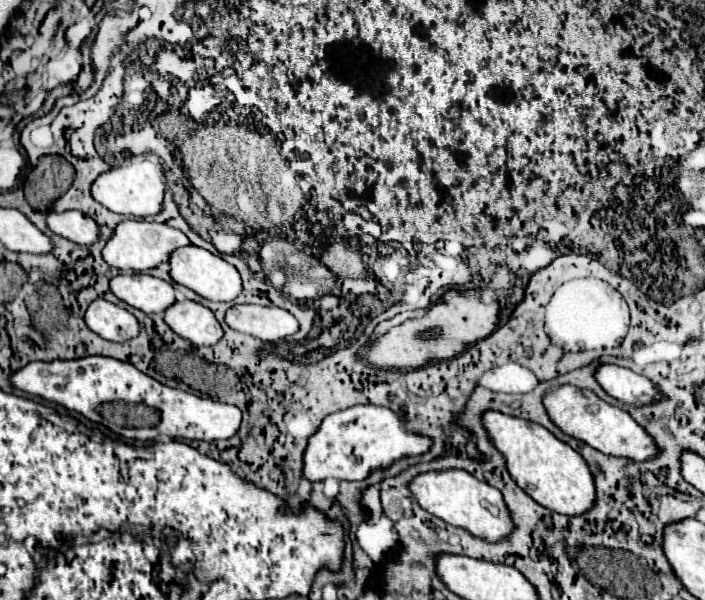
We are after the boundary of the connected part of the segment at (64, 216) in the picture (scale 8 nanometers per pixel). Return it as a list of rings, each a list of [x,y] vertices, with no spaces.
[[[47,211],[47,225],[53,233],[79,243],[79,245],[91,245],[97,235],[99,235],[99,227],[97,223],[83,215],[81,211],[63,211],[63,213],[55,213],[55,211]]]

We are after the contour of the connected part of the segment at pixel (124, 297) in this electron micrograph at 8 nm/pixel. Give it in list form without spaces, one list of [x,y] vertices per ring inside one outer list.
[[[117,275],[109,283],[111,293],[123,303],[145,313],[163,313],[175,301],[175,289],[151,275]]]

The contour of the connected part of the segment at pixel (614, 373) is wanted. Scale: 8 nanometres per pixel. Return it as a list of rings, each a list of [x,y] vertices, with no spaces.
[[[601,363],[595,369],[595,379],[607,395],[611,395],[627,405],[641,407],[641,405],[649,405],[661,397],[649,379],[633,373],[631,369],[613,365],[613,363]]]

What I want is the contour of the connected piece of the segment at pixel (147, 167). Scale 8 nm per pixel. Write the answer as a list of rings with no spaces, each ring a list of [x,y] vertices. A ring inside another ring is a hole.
[[[139,157],[139,161],[131,161],[119,167],[113,167],[101,173],[91,185],[91,197],[105,205],[109,211],[119,215],[133,215],[133,217],[147,217],[155,215],[161,209],[165,191],[165,177],[155,165],[155,161]]]

